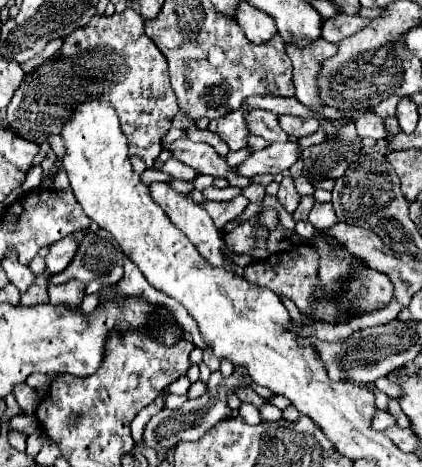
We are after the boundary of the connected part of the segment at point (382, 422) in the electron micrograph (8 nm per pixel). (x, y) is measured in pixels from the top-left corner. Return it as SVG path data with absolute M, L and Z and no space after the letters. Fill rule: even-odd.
M377 411L375 419L373 419L373 427L375 427L377 431L385 431L385 429L391 427L391 425L395 425L395 417L391 417L389 411Z

